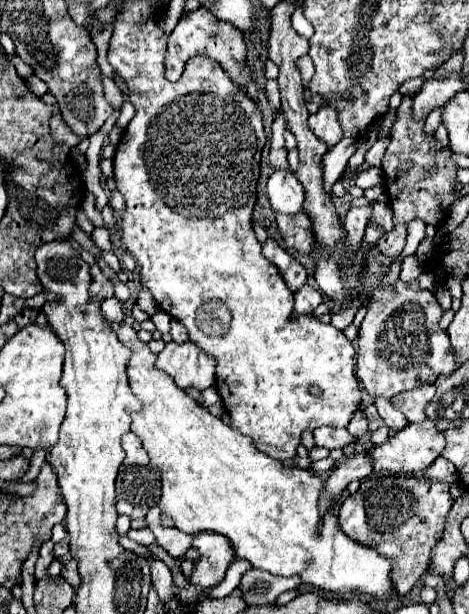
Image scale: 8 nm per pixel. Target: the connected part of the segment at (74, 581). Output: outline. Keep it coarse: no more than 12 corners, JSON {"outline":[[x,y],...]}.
{"outline":[[64,563],[62,577],[72,585],[80,585],[78,563]]}

